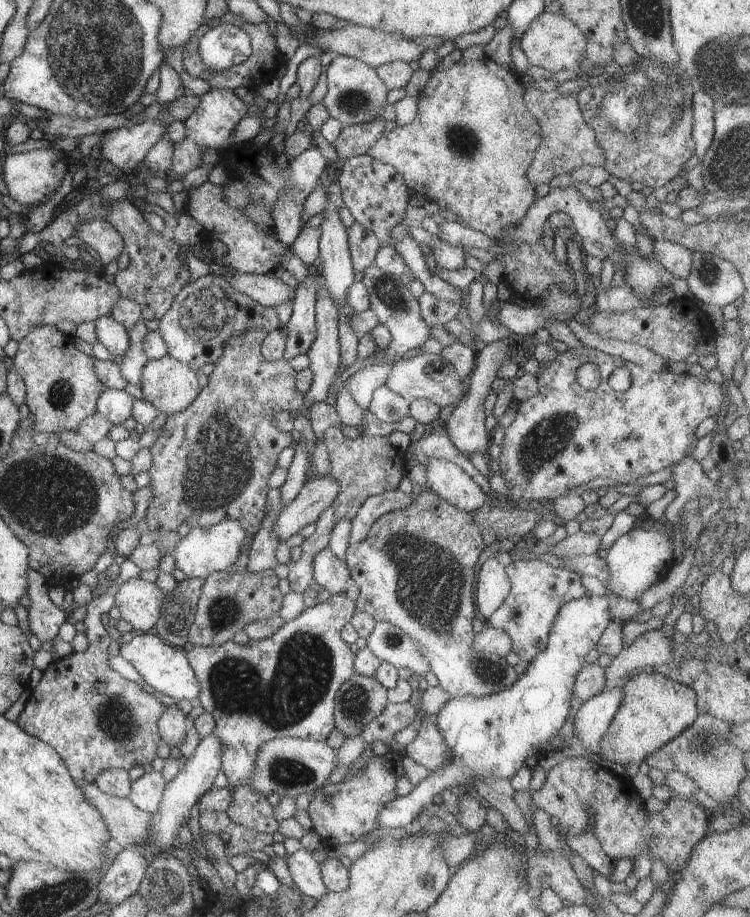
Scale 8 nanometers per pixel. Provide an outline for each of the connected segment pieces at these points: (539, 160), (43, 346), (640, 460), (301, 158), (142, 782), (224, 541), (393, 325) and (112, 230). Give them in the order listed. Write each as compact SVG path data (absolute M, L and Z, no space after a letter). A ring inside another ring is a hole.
M538 88L526 89L525 103L541 128L542 142L527 170L532 186L549 184L558 174L570 174L580 166L606 167L606 155L595 132L584 122L576 94L562 96L556 89L542 92Z
M56 326L33 328L19 341L13 363L26 385L25 403L35 416L30 430L41 433L76 430L81 420L95 413L98 397L106 390L94 372L93 358L78 351L73 338L58 331Z
M586 346L559 353L552 364L537 376L537 380L537 395L519 403L515 420L505 428L499 468L502 478L506 480L505 490L510 488L511 495L507 498L503 491L503 503L508 499L519 503L534 502L538 508L550 509L555 499L575 492L577 486L582 486L593 478L610 478L626 484L630 480L671 467L695 446L698 439L694 433L698 424L709 416L716 417L724 402L722 385L710 381L704 373L676 374L668 368L650 372L637 364ZM586 362L597 364L602 377L600 386L589 391L576 382L576 371ZM618 366L625 366L632 375L630 388L622 392L616 392L608 386L608 376Z
M316 146L306 149L301 155L294 157L289 161L289 182L292 183L289 189L285 190L277 200L277 207L273 210L274 228L277 231L278 238L286 245L290 246L295 238L300 234L301 218L305 200L310 196L314 187L319 184L324 172L326 172L326 160Z
M152 771L145 773L141 778L131 784L128 798L140 810L155 815L159 811L159 804L167 783L161 773Z
M222 521L207 529L194 527L188 534L179 540L172 552L175 558L175 568L182 570L188 579L205 579L213 572L220 572L230 569L240 556L242 540L246 531L238 521Z
M374 264L368 265L362 273L362 282L369 292L370 309L376 313L379 322L388 327L392 335L390 344L385 348L385 356L376 364L392 365L394 360L401 359L408 350L422 346L429 338L431 326L422 318L417 298L412 295L409 286L402 283L401 277L382 272L380 267Z
M106 220L81 223L75 236L84 242L84 247L91 246L98 252L98 258L101 258L100 263L103 265L117 260L125 250L121 232Z

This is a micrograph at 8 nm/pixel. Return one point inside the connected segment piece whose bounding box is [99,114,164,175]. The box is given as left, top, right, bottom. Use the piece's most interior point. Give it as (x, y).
(126, 147)

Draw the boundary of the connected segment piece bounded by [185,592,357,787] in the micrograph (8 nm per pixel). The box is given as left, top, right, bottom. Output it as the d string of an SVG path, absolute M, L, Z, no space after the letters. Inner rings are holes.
M346 592L329 595L318 606L307 608L298 618L285 622L272 636L246 644L228 641L220 646L189 646L185 650L200 683L198 705L215 718L213 735L221 744L221 770L232 787L242 787L255 773L259 750L268 741L281 738L312 739L325 742L335 726L336 693L354 672L355 654L342 640L340 631L354 616L357 604Z

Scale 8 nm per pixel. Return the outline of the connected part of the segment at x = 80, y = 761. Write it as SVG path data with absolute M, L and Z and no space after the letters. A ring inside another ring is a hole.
M126 558L112 586L85 606L83 623L88 648L56 659L43 668L40 682L32 688L30 698L16 720L29 735L56 749L79 787L94 783L107 770L128 772L133 766L144 766L157 758L161 740L158 719L167 706L142 686L110 668L108 648L111 638L102 622L102 613L108 613L115 606L115 594L120 585L138 577L140 571L141 568Z

